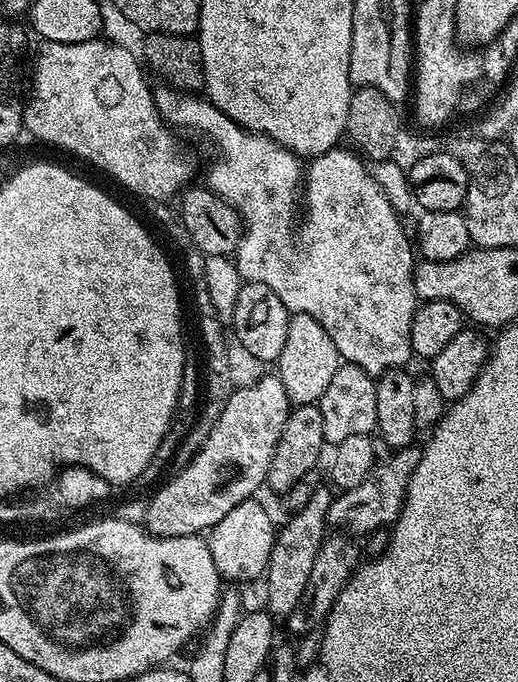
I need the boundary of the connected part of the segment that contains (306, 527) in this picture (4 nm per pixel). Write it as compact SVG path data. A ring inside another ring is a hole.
M313 487L310 502L306 502L302 510L291 513L287 517L288 521L285 522L284 528L282 524L276 533L276 541L268 559L268 571L262 580L264 596L268 599L266 608L273 617L288 617L290 610L298 606L298 598L302 598L302 590L306 590L310 570L314 570L314 558L318 558L318 550L326 539L324 524L329 523L328 511L334 499L333 489L328 488Z

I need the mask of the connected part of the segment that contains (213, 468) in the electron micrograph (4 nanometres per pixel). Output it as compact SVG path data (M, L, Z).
M279 375L264 376L253 384L241 383L230 394L221 416L210 424L208 437L205 440L203 438L192 460L176 472L177 476L169 484L164 484L151 493L150 499L158 500L158 508L166 506L166 510L174 518L174 526L164 520L162 528L172 530L172 536L198 536L222 522L222 518L226 518L226 514L230 514L234 506L253 499L258 488L266 484L274 450L278 446L278 438L282 436L282 426L286 426L289 411L290 401L286 386L280 381Z

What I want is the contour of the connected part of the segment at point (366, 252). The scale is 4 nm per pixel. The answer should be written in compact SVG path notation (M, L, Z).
M167 86L157 87L154 95L160 119L169 128L209 136L216 143L216 161L208 172L206 184L240 215L242 231L234 263L241 281L262 282L262 286L270 286L270 290L282 298L282 306L286 306L289 313L318 318L322 330L334 338L341 361L358 365L374 378L392 369L403 369L414 356L410 346L410 322L414 322L418 303L412 260L414 244L408 241L404 224L395 206L388 201L383 186L368 173L369 165L355 151L347 152L344 146L311 157L304 172L304 217L300 225L296 225L295 200L300 188L301 157L269 136L241 128L203 95L178 92Z

